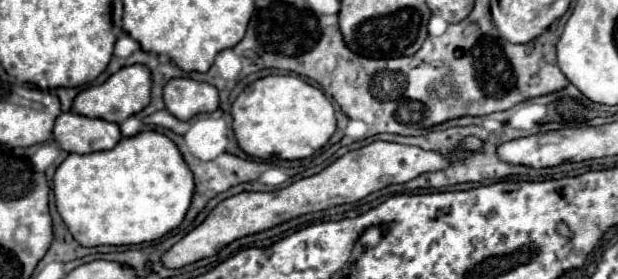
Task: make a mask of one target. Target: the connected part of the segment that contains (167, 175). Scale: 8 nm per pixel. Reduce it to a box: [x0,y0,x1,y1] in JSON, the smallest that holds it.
[54,131,192,247]

